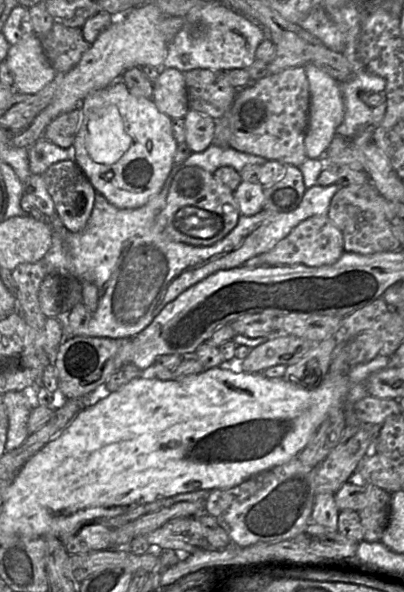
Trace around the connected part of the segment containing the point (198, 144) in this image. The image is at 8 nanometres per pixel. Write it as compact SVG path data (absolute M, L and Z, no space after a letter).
M189 109L184 121L186 129L185 144L194 153L206 150L212 144L216 120Z

